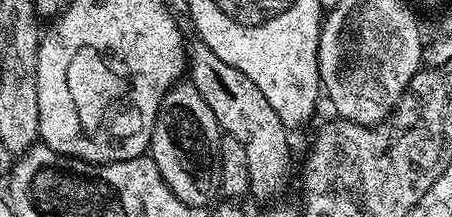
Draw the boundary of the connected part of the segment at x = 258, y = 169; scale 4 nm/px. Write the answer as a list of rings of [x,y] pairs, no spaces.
[[[197,42],[195,46],[196,48],[191,48],[190,51],[190,83],[202,95],[206,105],[210,105],[221,132],[240,141],[243,149],[246,149],[249,192],[253,196],[282,194],[284,186],[288,183],[288,170],[292,167],[292,147],[288,144],[289,128],[285,127],[282,117],[274,113],[270,101],[262,97],[262,89],[258,89],[258,85],[254,85],[254,81],[250,81],[250,77],[246,77],[242,69],[234,69],[234,65],[226,65],[226,61],[219,59],[205,43]]]

